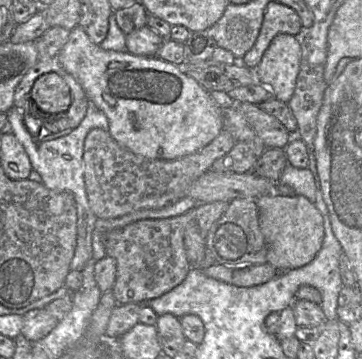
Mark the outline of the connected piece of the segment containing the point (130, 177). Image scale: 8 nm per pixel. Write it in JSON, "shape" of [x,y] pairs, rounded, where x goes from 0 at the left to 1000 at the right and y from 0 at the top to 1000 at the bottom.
{"shape":[[[260,357],[246,365],[232,396],[232,499],[249,579],[268,607],[307,610],[387,582],[442,582],[472,571],[519,546],[533,507],[649,401],[644,379],[616,359],[577,401],[539,426],[475,446],[412,443],[331,407],[298,365]]]}

